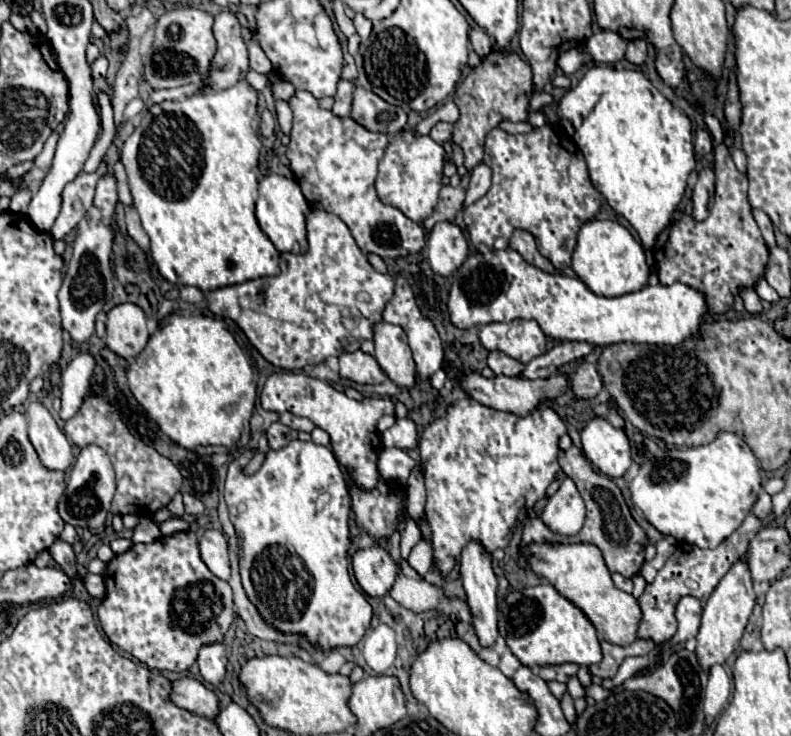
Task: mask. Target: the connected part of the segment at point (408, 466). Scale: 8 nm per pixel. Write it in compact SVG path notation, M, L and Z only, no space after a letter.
M391 447L391 449L383 449L383 453L379 455L379 475L385 481L397 481L405 485L413 467L415 461L403 449Z

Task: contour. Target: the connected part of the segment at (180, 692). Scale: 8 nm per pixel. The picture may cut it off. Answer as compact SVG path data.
M193 677L175 679L171 683L169 701L175 703L177 707L183 707L183 709L193 711L207 719L213 719L213 715L217 715L217 707L219 707L217 695Z

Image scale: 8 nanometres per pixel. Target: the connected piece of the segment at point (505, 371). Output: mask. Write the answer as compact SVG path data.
M491 351L489 359L487 359L487 365L493 369L495 375L511 375L511 377L521 375L521 371L525 369L523 363L511 359L509 355L505 355L501 351Z

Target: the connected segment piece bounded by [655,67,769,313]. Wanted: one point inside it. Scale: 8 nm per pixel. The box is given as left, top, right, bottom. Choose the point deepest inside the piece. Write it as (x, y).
(726, 251)

